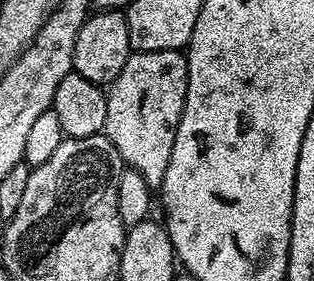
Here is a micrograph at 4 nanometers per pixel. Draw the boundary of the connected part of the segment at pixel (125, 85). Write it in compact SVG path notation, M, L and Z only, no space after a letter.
M177 49L132 52L125 67L121 67L121 75L117 75L117 79L111 82L106 90L107 110L103 132L113 143L113 147L117 147L124 166L136 169L141 175L145 175L145 183L149 183L152 187L162 186L165 179L165 167L169 167L169 155L173 155L173 139L181 123L186 94L187 55L186 52Z

